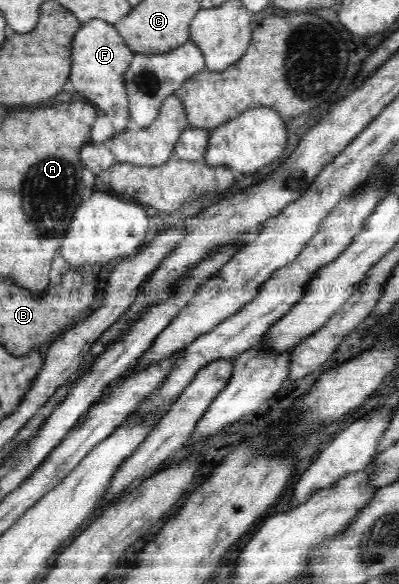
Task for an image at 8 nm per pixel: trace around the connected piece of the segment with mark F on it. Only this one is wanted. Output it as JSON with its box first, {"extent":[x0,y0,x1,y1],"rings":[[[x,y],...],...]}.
{"extent":[71,18,133,131],"rings":[[[95,18],[83,23],[72,38],[71,84],[79,92],[75,96],[95,103],[95,108],[112,119],[117,131],[125,131],[130,121],[130,104],[124,85],[124,72],[133,56],[131,49],[114,25]]]}

